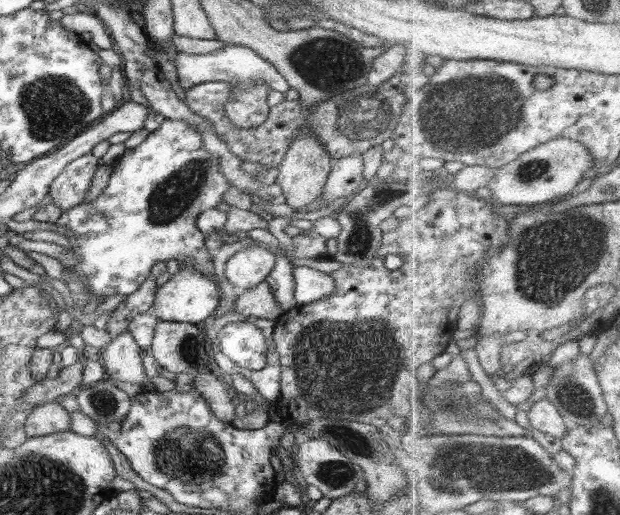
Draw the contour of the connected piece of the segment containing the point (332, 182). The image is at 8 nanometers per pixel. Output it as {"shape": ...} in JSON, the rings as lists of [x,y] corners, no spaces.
{"shape":[[[361,156],[342,158],[334,161],[332,171],[326,180],[324,193],[318,198],[323,208],[330,206],[339,198],[349,199],[368,185],[363,177]]]}

